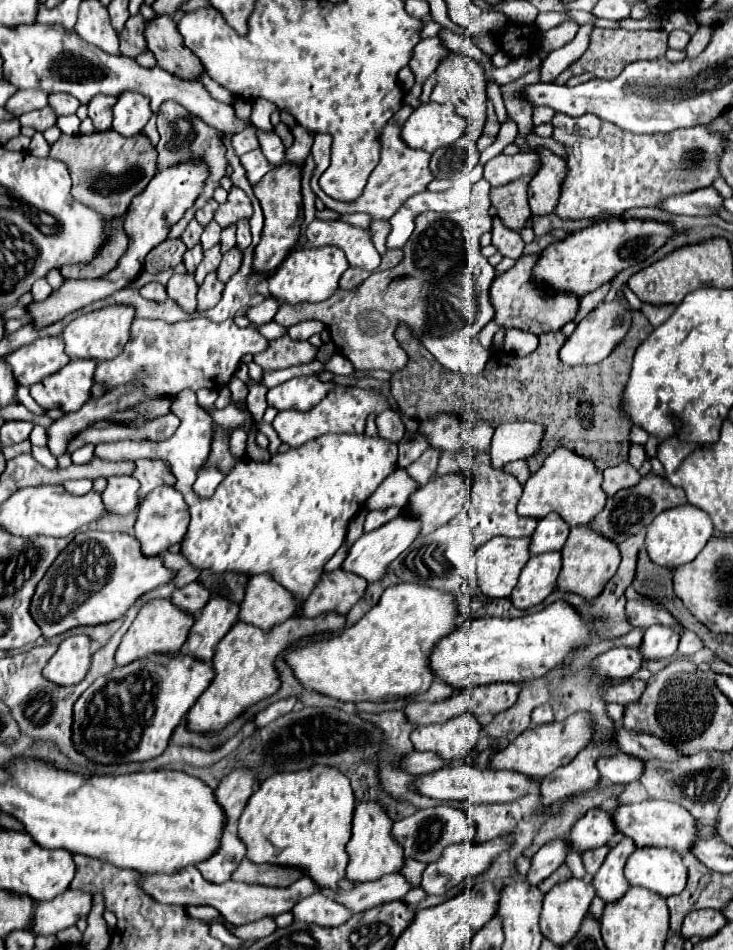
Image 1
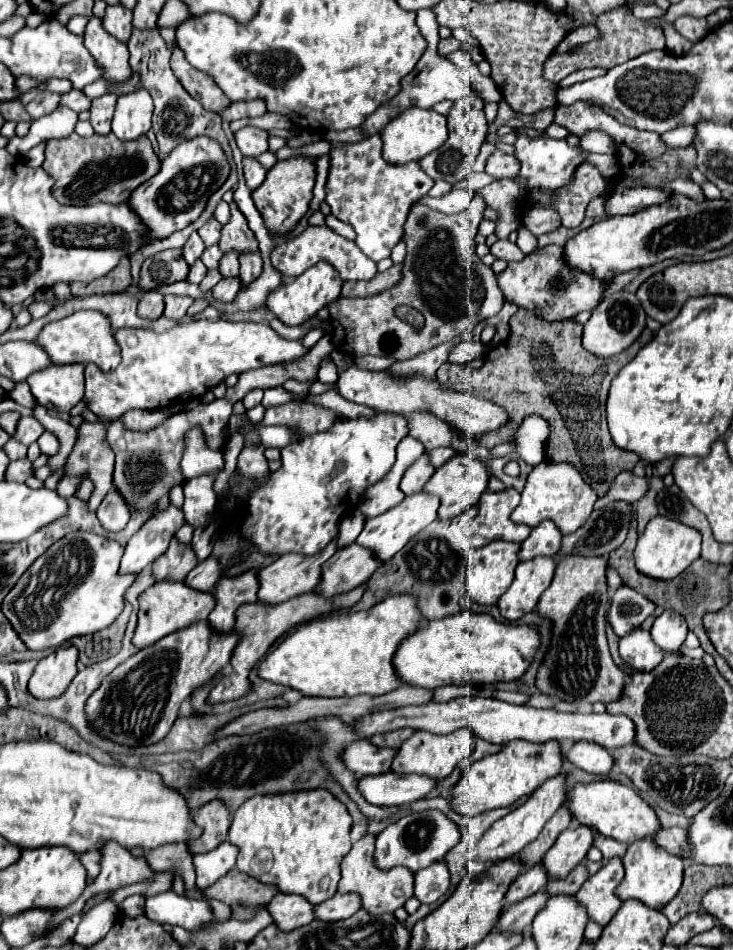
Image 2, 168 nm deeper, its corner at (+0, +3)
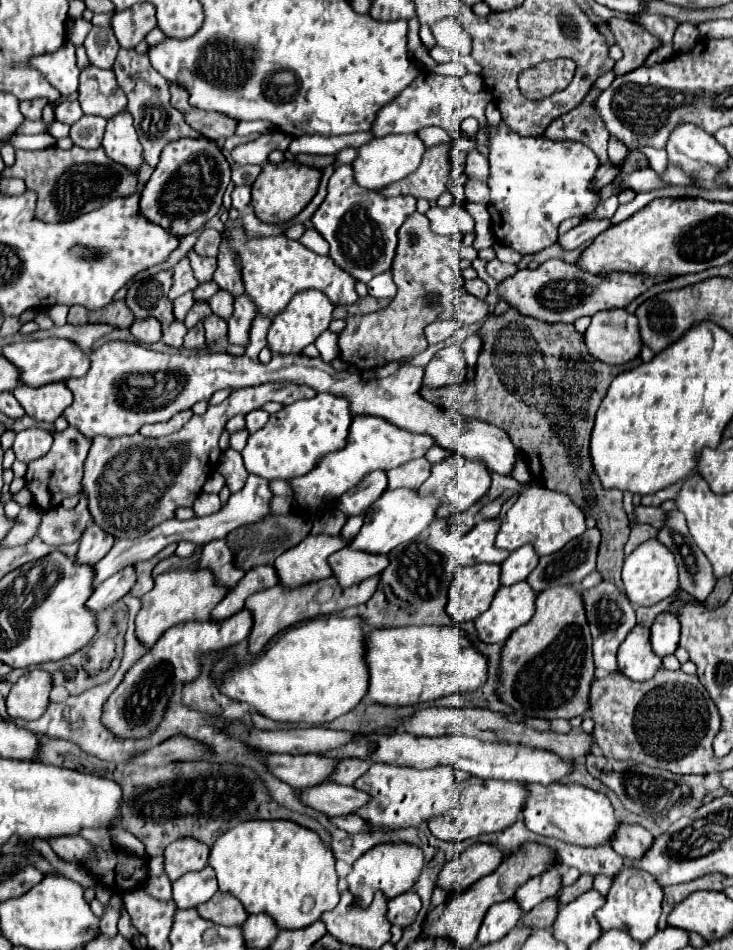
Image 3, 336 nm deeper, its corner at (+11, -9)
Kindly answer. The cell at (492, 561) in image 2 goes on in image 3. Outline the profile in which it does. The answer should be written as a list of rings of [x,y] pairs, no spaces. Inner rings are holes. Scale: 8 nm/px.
[[[478,563],[456,569],[454,581],[448,589],[446,613],[454,623],[474,621],[482,615],[500,587],[500,565]]]

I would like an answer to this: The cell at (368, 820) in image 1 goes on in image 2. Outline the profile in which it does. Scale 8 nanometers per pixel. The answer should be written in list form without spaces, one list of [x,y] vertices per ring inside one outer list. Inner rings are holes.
[[[363,835],[353,845],[353,849],[345,855],[341,863],[339,893],[357,893],[361,897],[361,909],[377,917],[385,913],[395,913],[399,907],[405,905],[405,901],[413,895],[413,875],[411,871],[405,871],[405,867],[393,867],[391,871],[379,871],[375,867],[373,849],[375,849],[375,837]]]

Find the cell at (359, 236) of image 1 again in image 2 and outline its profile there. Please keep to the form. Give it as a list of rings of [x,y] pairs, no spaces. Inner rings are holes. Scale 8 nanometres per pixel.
[[[307,227],[301,235],[287,239],[285,243],[277,245],[271,251],[273,267],[283,277],[291,277],[291,279],[299,277],[303,271],[317,265],[319,261],[327,261],[329,265],[333,265],[339,271],[339,277],[343,281],[361,281],[361,279],[367,281],[367,279],[375,277],[375,273],[377,273],[375,261],[367,259],[367,255],[363,255],[363,251],[359,251],[359,247],[355,247],[355,241],[347,241],[347,239],[339,237],[329,227]]]

